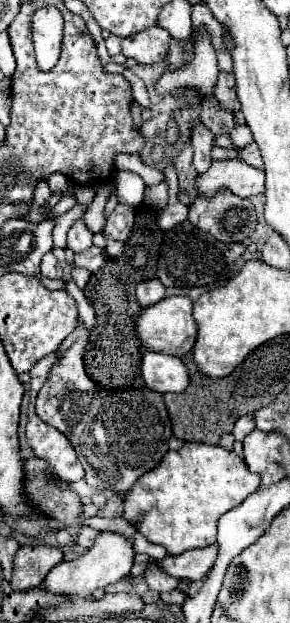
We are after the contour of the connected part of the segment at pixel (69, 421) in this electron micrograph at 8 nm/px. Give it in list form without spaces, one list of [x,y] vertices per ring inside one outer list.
[[[78,323],[76,329],[58,347],[58,361],[36,399],[38,417],[62,431],[82,463],[86,483],[96,489],[130,491],[132,485],[154,469],[168,453],[172,425],[164,397],[152,389],[108,391],[96,385],[84,371],[84,347],[88,331]]]

